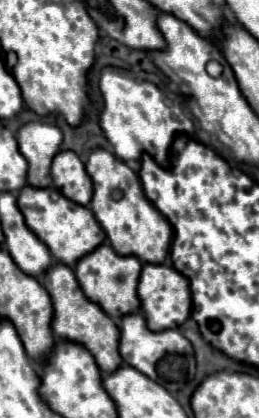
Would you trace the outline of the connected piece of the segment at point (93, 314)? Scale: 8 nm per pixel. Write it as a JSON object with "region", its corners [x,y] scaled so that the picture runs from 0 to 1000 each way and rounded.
{"region":[[[232,627],[208,632],[201,641],[185,641],[185,651],[170,651],[154,670],[201,713],[201,732],[208,732],[201,789],[216,794],[216,804],[317,823],[363,852],[394,890],[440,890],[471,871],[456,847],[456,809],[463,809],[456,780],[409,756],[409,746],[378,727],[355,727],[324,708],[286,651],[255,632],[232,632]]]}

